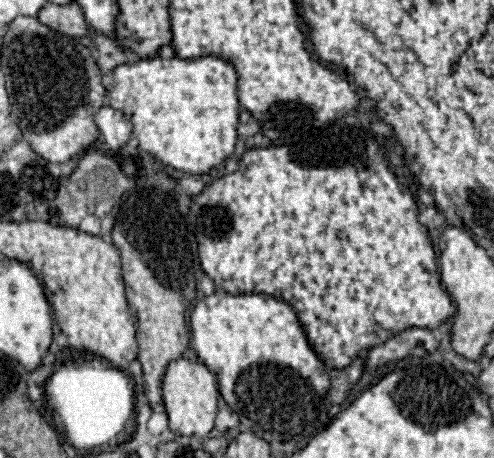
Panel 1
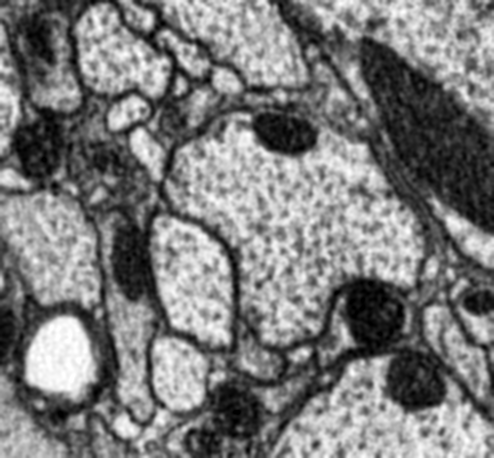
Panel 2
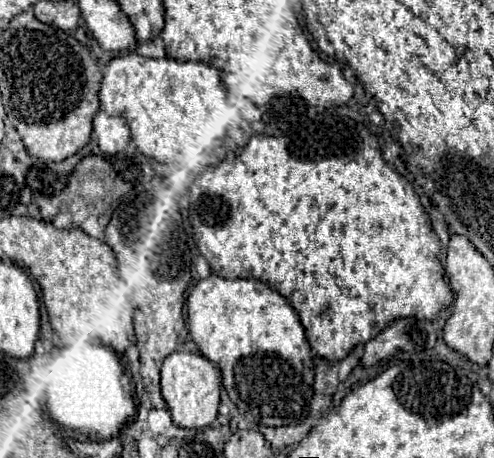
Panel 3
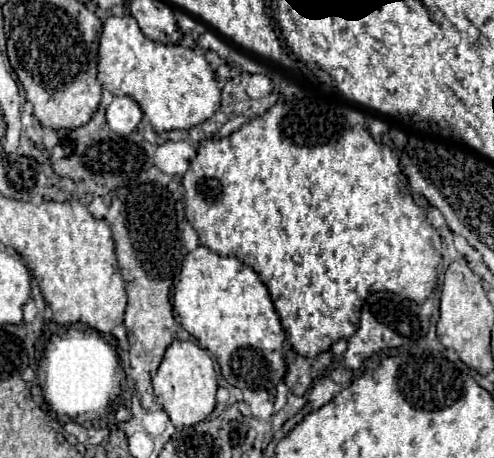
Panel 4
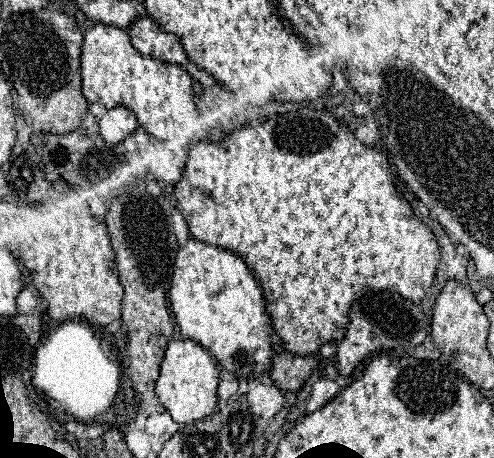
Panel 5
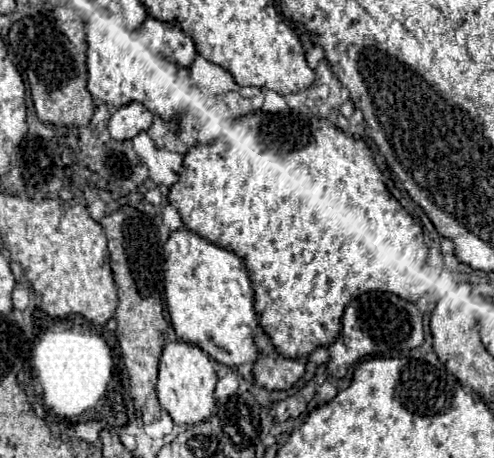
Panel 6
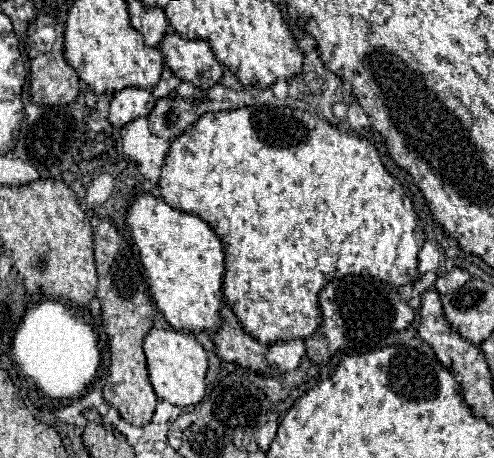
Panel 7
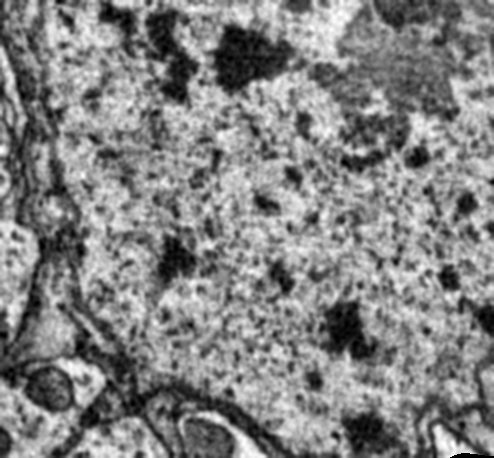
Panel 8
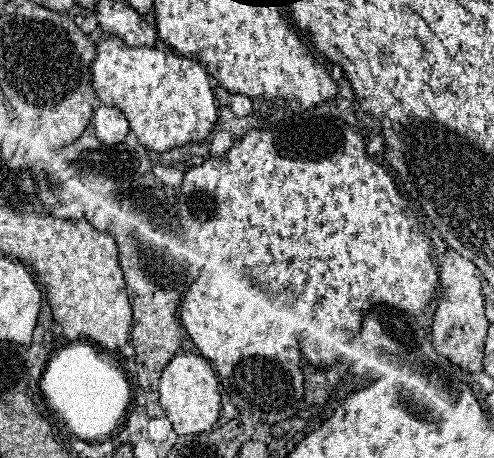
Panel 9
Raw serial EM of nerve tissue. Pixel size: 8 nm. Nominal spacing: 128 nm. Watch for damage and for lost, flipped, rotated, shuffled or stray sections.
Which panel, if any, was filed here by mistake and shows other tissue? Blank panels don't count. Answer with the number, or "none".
8

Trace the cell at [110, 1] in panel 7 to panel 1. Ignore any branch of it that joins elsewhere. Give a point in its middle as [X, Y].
[184, 111]

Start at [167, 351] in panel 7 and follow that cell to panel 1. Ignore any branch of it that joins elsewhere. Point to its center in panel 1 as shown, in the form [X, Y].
[190, 393]

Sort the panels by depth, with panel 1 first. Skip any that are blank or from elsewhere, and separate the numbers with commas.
1, 3, 9, 4, 5, 6, 2, 7

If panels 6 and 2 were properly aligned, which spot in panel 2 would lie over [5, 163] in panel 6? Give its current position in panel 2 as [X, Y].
[0, 159]

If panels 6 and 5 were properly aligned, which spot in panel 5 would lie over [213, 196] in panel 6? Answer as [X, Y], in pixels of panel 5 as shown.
[213, 189]

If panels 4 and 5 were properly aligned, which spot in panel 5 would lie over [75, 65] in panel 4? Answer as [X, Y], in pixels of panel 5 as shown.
[64, 81]

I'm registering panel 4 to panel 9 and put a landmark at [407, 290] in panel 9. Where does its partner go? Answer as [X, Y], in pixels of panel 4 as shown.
[415, 285]

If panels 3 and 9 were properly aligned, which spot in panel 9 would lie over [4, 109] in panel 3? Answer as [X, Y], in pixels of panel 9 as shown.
[2, 102]

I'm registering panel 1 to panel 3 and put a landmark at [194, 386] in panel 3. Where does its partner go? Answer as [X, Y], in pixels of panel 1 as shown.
[191, 391]

